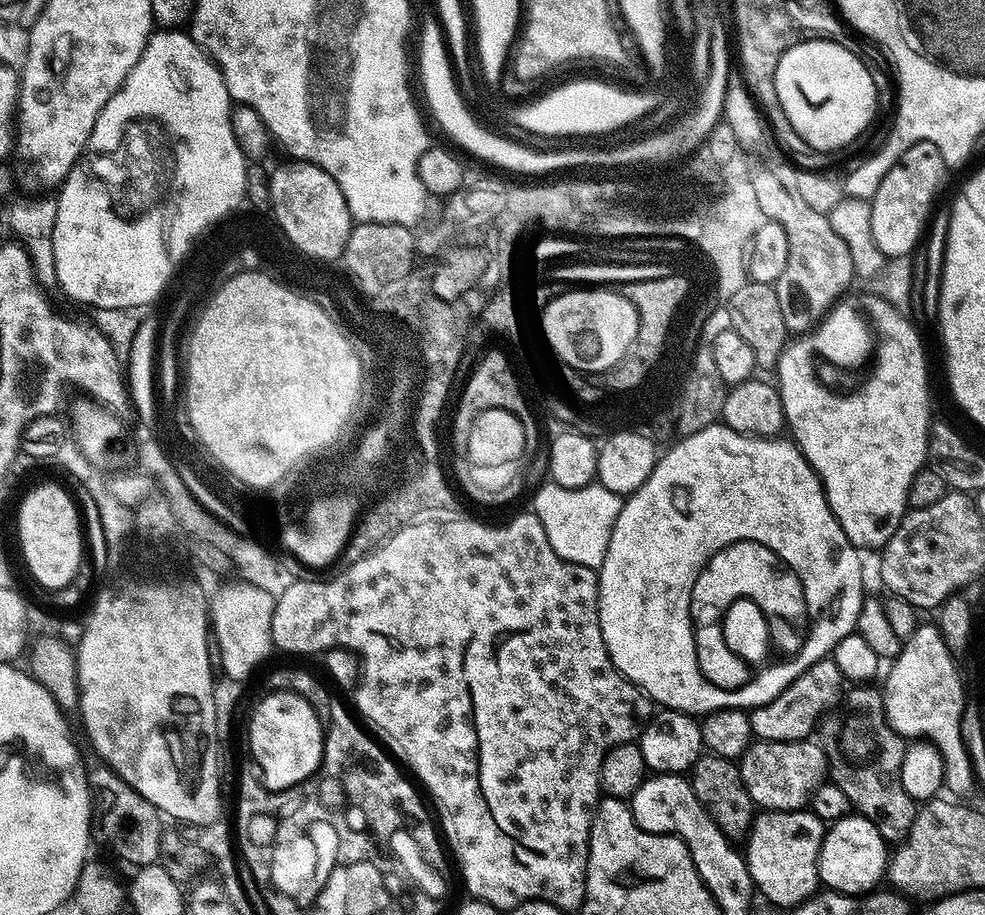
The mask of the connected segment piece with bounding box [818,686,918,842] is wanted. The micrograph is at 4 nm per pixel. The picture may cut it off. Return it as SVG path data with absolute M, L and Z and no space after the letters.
M852 686L843 693L842 699L837 703L836 707L831 709L831 711L821 719L818 725L818 743L820 747L824 749L825 758L828 759L828 776L830 777L831 783L836 784L838 790L842 790L842 794L846 794L846 798L850 798L853 809L855 809L859 815L864 816L868 820L876 821L878 834L882 834L884 841L888 842L892 840L892 836L896 836L895 838L903 838L904 835L908 833L910 826L916 817L918 804L917 801L910 798L910 794L906 794L902 790L902 758L904 757L904 750L906 747L905 737L898 735L898 733L896 733L890 726L890 722L884 713L884 697L881 689L879 687L872 687L876 686Z

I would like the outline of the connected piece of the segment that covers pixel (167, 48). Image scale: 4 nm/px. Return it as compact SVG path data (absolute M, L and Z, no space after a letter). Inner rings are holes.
M156 30L148 37L148 45L142 50L138 62L130 70L122 86L106 102L102 114L98 114L98 122L94 122L94 130L84 147L84 153L68 172L62 182L62 188L68 192L116 192L113 196L76 196L72 200L72 208L65 207L56 219L56 233L54 238L54 266L56 267L56 284L77 305L94 296L120 296L120 298L134 298L140 296L140 302L155 305L155 300L164 292L164 287L172 280L172 275L181 267L180 256L184 256L187 249L186 241L190 241L200 228L220 217L221 213L233 208L240 198L241 190L246 190L246 174L250 167L245 160L242 150L238 150L238 142L234 142L232 129L232 110L234 101L228 92L224 76L220 68L212 61L204 49L199 48L184 30Z

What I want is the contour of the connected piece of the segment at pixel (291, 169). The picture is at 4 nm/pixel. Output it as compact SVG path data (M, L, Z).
M289 159L287 163L277 163L278 170L270 176L273 181L270 212L275 227L287 228L296 244L315 256L336 255L344 244L348 226L353 222L346 198L342 198L342 190L338 190L338 182L334 182L326 170L305 160Z

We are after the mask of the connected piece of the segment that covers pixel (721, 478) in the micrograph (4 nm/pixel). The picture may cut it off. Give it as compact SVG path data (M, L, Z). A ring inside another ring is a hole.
M717 422L673 445L656 461L650 478L646 478L646 482L642 482L642 486L620 505L606 558L598 569L598 618L606 650L617 670L649 700L665 709L707 714L719 708L757 708L778 698L778 694L782 694L782 690L786 690L786 686L790 686L798 674L814 666L814 662L825 659L824 624L828 624L828 584L832 584L832 588L840 588L840 584L856 584L856 588L866 588L864 564L860 556L861 549L854 547L850 538L846 538L842 526L838 526L838 518L834 518L830 510L818 474L791 439L744 436L727 424ZM739 540L753 540L774 550L774 554L778 554L778 558L782 558L782 562L786 562L790 570L798 574L806 594L810 623L804 645L799 650L781 659L784 660L781 664L769 663L761 667L742 687L724 690L711 685L699 669L690 598L695 579L710 558Z

